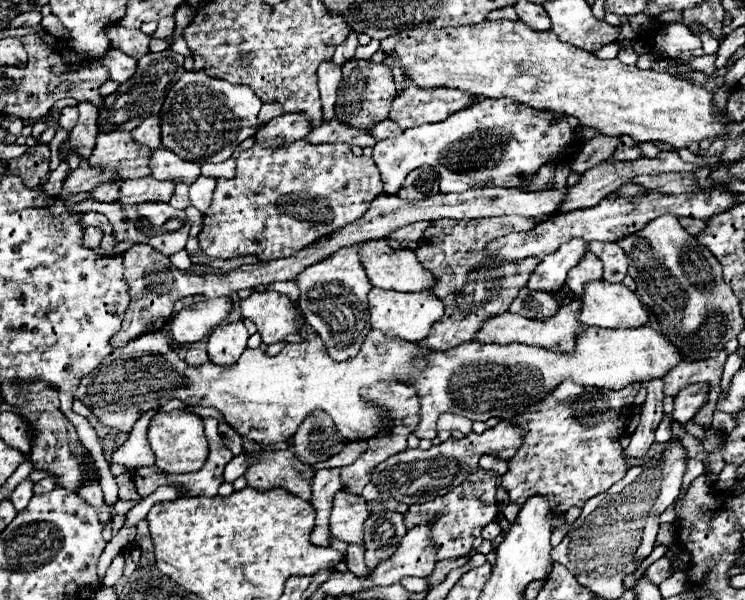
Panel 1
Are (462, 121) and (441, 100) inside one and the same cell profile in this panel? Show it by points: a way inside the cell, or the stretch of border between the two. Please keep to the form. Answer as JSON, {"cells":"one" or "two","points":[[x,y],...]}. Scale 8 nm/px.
{"cells":"two","points":[[404,131],[421,124],[442,122],[451,114],[456,114],[472,106],[475,102],[479,101],[479,98]]}

